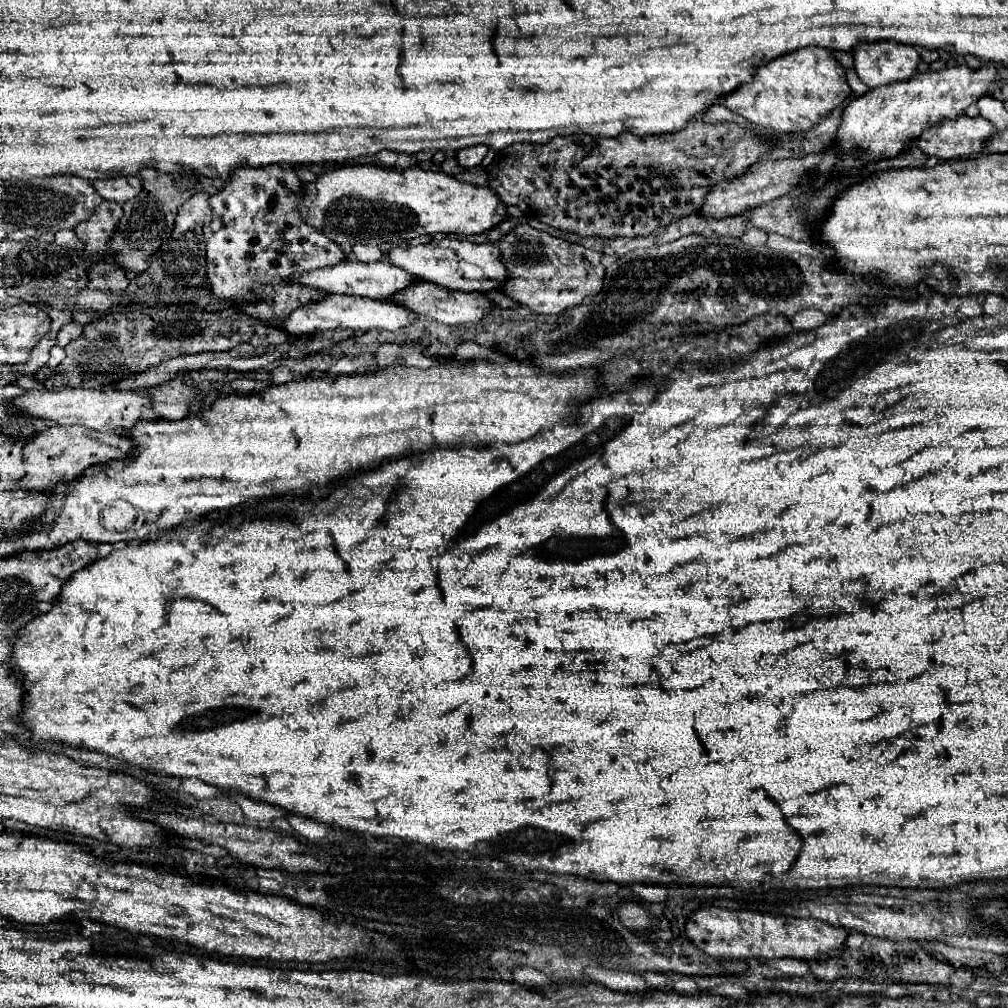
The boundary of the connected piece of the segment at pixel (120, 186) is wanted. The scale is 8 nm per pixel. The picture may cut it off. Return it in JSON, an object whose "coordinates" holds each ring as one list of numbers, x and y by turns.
{"coordinates":[[116,176,108,180,96,180,94,188,104,200,122,204,128,202,130,198,136,198,136,194,140,194,142,190,142,184,138,176]]}

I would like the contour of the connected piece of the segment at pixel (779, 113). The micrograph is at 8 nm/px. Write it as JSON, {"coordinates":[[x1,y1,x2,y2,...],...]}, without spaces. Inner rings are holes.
{"coordinates":[[806,46,756,68,750,82,726,94,722,100,726,108,756,126,772,128,776,134,800,134,816,126,830,110,838,108,848,94,850,86,846,84,844,68,836,62,832,52,820,46]]}

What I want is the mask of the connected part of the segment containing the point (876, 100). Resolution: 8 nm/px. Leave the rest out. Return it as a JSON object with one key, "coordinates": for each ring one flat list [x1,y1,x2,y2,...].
{"coordinates":[[984,62,982,68,970,68,966,64,942,70,916,72,912,82,896,82,896,86,880,86,854,98,844,108,844,120,836,132,836,144,844,152,844,162,836,166,836,172,848,172,878,158,890,158,906,150,912,138,918,138,924,128,938,124,942,118,956,118,988,92,988,86,998,80,998,68,994,62]]}

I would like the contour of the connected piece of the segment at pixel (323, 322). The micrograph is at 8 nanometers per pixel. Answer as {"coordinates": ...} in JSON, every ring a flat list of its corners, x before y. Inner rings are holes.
{"coordinates":[[326,294,318,302,310,302,308,306,296,308,288,320,280,322,280,326,292,334,292,336,308,336,312,332,320,330,336,330,336,328,352,328,352,330,398,330,402,326,408,326,414,322,416,314,406,310,404,306,392,302,392,300,372,300,372,298,360,298,360,296,342,296,342,294]]}

